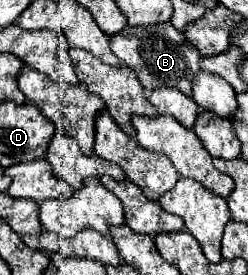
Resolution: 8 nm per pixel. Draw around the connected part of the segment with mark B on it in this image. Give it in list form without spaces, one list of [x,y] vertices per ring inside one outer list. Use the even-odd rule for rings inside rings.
[[[169,21],[149,27],[125,27],[121,33],[111,37],[111,49],[123,61],[123,65],[137,73],[147,91],[157,87],[175,87],[183,95],[191,97],[191,83],[201,71],[199,63],[203,61],[203,55]]]

